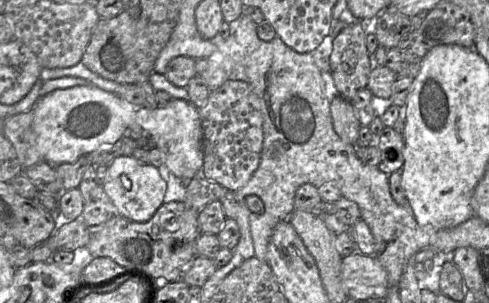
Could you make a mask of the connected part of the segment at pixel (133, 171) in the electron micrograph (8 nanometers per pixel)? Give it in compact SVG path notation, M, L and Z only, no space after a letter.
M118 156L109 165L102 187L115 206L116 213L136 222L148 221L163 204L167 182L158 168L141 163L133 156Z

